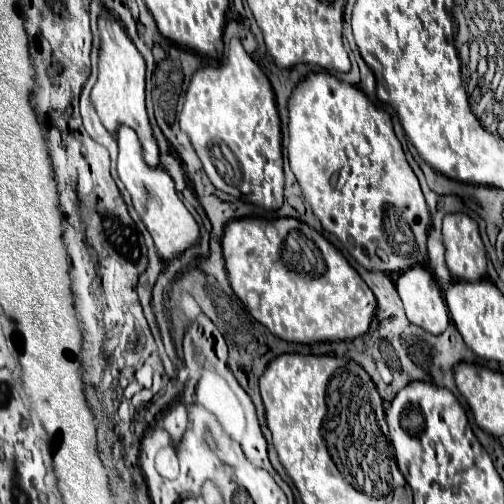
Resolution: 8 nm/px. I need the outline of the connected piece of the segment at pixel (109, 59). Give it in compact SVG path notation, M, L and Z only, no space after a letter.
M103 12L99 16L99 32L101 32L101 52L99 52L99 78L91 90L91 100L95 104L95 110L107 128L107 132L115 134L119 126L129 126L137 132L145 162L151 168L161 168L159 162L159 148L155 142L155 136L151 132L149 116L145 110L145 60L135 48L135 44L129 40L121 24L109 14Z

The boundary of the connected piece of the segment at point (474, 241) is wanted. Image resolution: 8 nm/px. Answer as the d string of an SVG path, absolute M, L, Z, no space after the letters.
M463 212L447 214L443 218L443 238L445 238L445 262L453 278L457 280L467 280L467 282L477 282L485 276L485 266L487 266L487 256L485 256L485 246L479 236L477 222L469 218Z

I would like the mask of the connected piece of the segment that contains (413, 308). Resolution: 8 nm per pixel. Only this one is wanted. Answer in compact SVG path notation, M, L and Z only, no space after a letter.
M413 266L397 280L397 292L405 304L407 318L429 334L441 334L449 326L449 310L429 270Z

